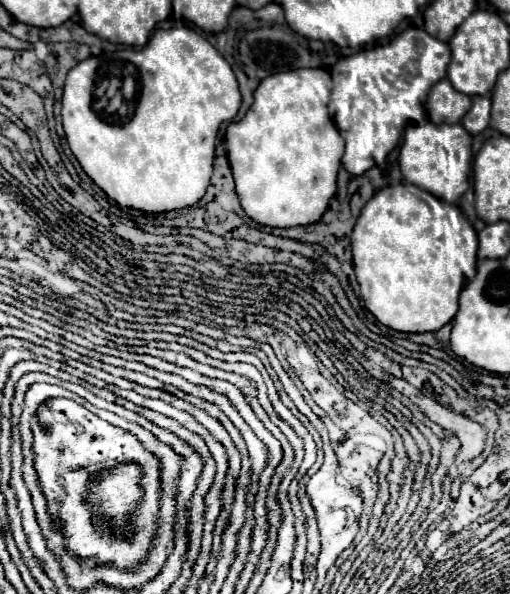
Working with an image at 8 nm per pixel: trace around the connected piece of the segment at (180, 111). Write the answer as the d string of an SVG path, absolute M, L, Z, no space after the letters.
M193 28L155 30L151 40L141 50L127 50L127 60L139 68L141 96L131 120L119 128L97 118L93 110L93 90L99 68L99 58L81 60L69 70L63 90L63 128L67 144L85 174L121 208L135 208L143 212L169 212L197 204L211 184L215 136L225 120L233 120L241 106L241 92L229 62Z

